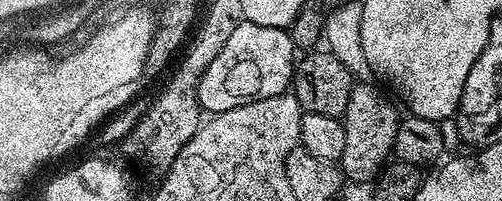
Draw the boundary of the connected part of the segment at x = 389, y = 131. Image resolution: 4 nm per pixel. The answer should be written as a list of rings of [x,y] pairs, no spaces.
[[[366,82],[355,83],[352,94],[348,94],[346,113],[340,117],[344,126],[344,154],[340,167],[347,181],[367,180],[370,182],[391,159],[400,113],[394,109],[395,101],[381,87],[373,88],[370,84],[362,83]]]

